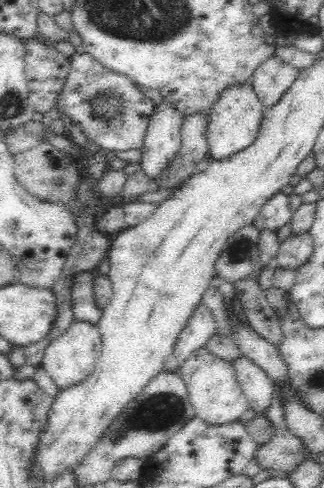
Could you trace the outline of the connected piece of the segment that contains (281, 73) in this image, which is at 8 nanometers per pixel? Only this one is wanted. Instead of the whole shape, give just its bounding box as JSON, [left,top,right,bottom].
[250,55,301,108]

